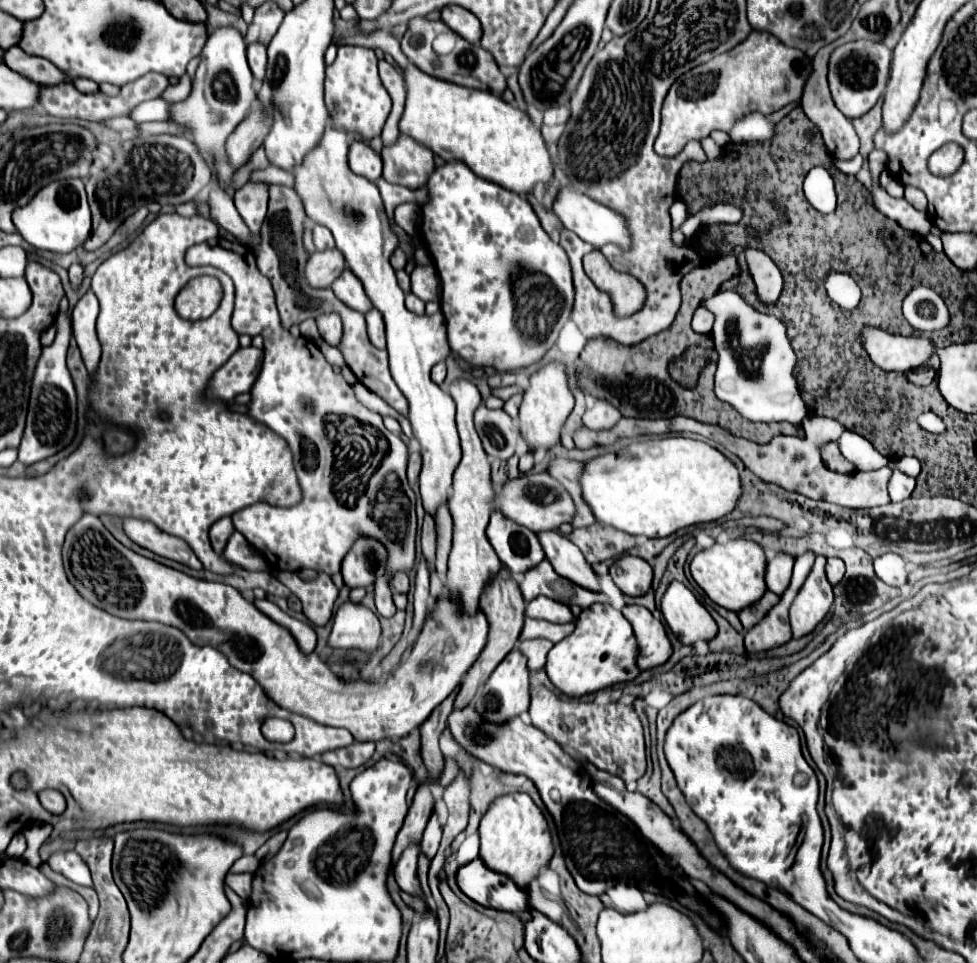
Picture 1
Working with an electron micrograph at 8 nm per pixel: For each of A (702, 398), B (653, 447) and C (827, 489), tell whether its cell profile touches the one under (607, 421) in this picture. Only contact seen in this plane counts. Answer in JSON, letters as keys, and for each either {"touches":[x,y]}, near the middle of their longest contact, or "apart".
{"A":{"touches":[609,403]},"B":"apart","C":{"touches":[605,429]}}

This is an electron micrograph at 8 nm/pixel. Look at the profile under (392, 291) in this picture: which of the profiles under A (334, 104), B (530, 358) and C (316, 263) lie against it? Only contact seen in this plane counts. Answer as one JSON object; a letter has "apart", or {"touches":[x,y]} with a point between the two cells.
{"A":{"touches":[339,129]},"B":{"touches":[446,331]},"C":{"touches":[343,256]}}

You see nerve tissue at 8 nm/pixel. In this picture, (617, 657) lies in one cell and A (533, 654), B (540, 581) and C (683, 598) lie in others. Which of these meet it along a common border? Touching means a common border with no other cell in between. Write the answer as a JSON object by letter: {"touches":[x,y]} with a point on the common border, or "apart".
{"A":{"touches":[547,655]},"B":{"touches":[595,604]},"C":"apart"}

